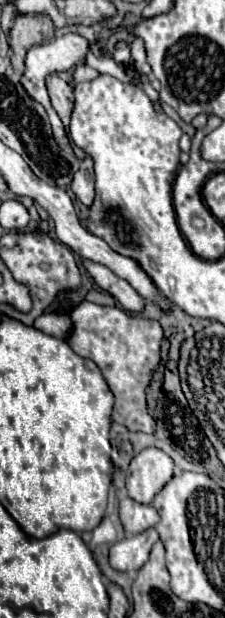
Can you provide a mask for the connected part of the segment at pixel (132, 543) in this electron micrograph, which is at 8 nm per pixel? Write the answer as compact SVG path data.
M150 529L114 543L110 547L110 565L122 573L136 573L148 561L150 549L156 541L158 533L156 529Z

